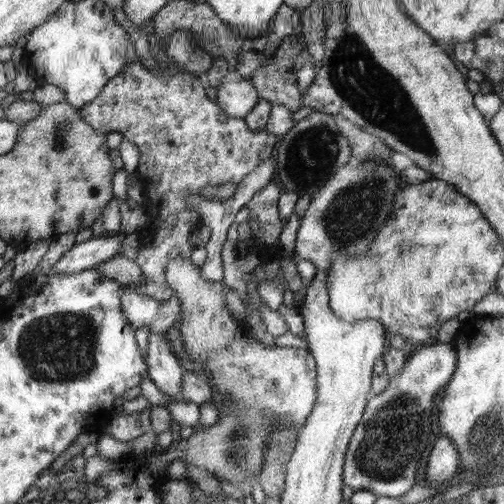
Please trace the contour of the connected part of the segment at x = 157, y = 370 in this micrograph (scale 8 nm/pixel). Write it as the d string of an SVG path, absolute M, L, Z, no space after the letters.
M151 332L146 356L148 375L158 391L168 395L170 400L179 400L182 374L186 369L172 349L168 336Z

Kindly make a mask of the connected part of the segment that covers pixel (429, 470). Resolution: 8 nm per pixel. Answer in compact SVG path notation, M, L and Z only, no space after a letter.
M442 435L428 458L428 467L425 469L426 484L448 482L460 475L460 453L452 439Z

